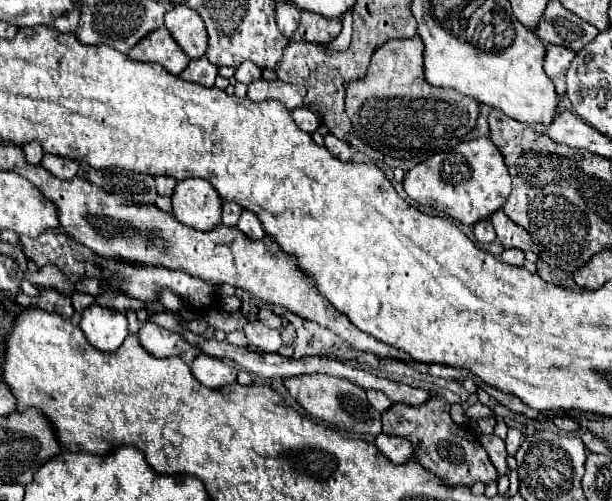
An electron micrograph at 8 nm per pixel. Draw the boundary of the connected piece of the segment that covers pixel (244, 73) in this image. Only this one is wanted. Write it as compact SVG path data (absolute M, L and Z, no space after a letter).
M244 61L244 63L236 69L234 77L236 77L236 81L250 85L252 81L256 81L256 79L262 77L262 69L260 69L258 65L254 65L252 61Z

